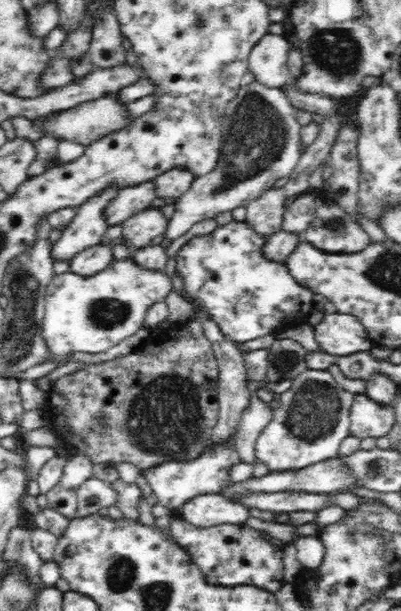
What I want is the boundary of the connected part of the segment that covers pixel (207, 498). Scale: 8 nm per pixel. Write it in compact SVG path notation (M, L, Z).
M224 492L201 493L185 499L178 509L182 518L192 524L207 526L220 522L243 522L253 510L226 497Z

